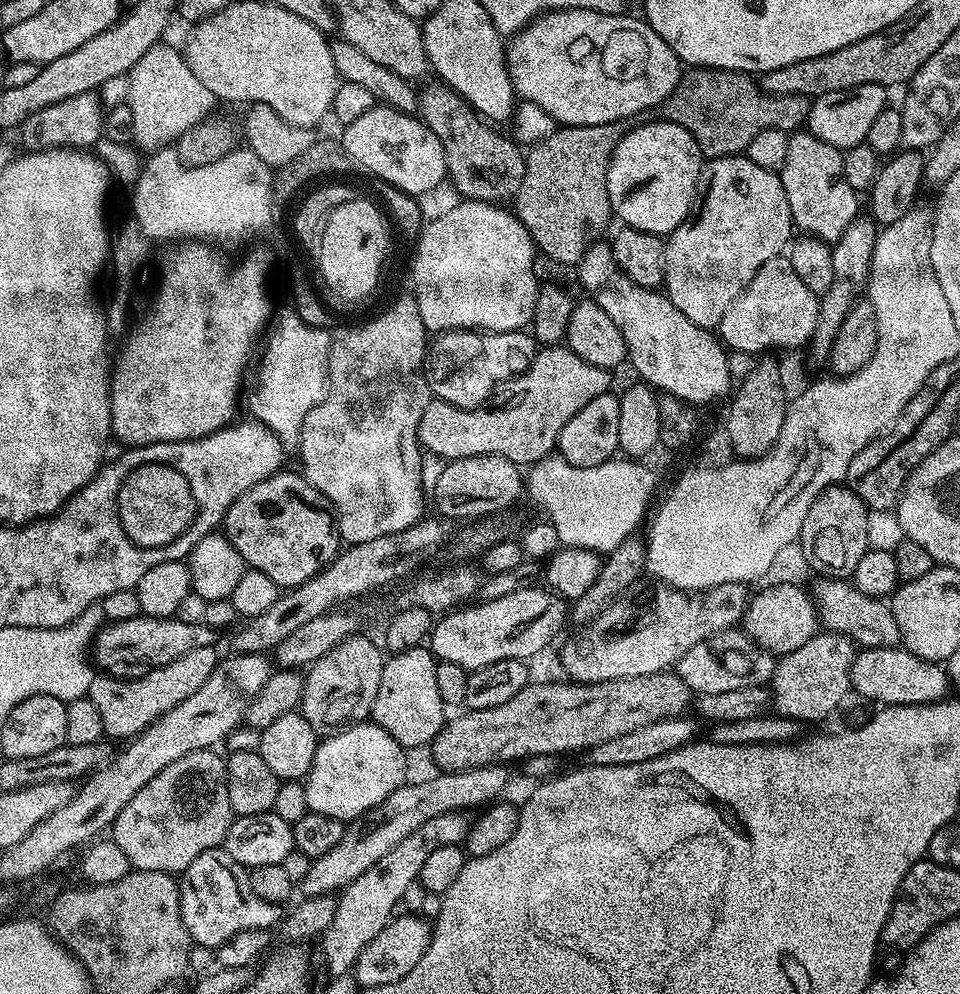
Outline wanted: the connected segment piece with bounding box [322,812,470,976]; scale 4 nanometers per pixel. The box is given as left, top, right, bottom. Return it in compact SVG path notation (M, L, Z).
M451 812L430 818L426 826L418 826L410 838L402 838L402 842L398 842L398 846L394 846L386 858L378 858L378 862L374 862L366 874L358 874L354 882L342 889L334 910L334 922L322 937L324 956L328 959L329 973L332 976L342 976L355 969L358 954L362 954L364 947L374 942L378 930L387 926L397 911L406 886L420 879L422 862L430 858L430 853L438 850L438 846L463 845L467 841L470 820L466 817L464 812Z

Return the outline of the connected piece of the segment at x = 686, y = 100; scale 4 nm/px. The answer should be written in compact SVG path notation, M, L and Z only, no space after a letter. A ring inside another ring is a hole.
M692 68L680 77L678 86L660 104L658 116L682 126L698 142L701 157L734 156L743 153L754 134L762 130L793 133L808 122L812 100L802 94L775 96L765 92L747 72L721 68Z

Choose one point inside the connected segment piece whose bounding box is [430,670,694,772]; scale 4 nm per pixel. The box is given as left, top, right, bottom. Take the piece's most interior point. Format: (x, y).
(543, 719)

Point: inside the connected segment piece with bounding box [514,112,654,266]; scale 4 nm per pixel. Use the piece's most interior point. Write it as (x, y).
(563, 202)

